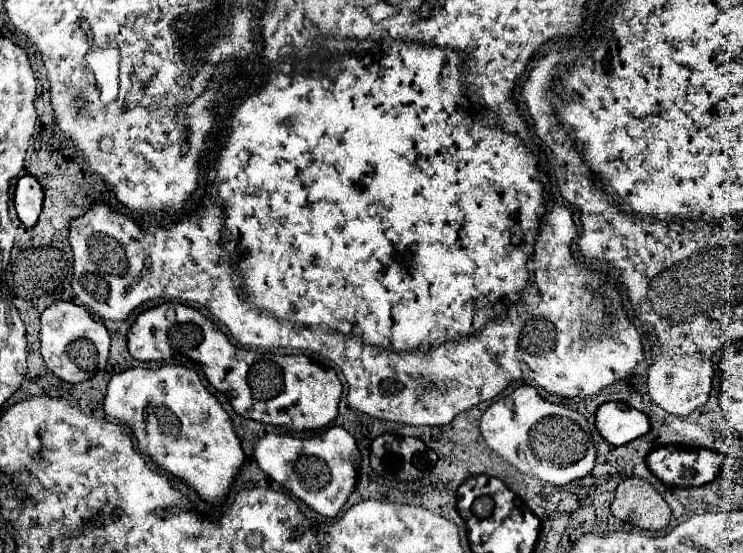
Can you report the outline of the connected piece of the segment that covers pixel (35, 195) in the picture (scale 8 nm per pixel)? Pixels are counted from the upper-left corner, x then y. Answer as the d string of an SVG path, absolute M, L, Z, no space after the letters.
M30 174L22 176L16 184L16 192L14 192L14 204L16 204L16 212L18 218L24 226L34 226L38 222L40 210L42 210L42 186L38 184L38 180Z

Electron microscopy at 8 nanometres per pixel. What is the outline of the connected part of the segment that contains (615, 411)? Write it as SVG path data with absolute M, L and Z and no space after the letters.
M604 402L596 412L596 430L612 446L628 444L650 430L648 416L624 402Z

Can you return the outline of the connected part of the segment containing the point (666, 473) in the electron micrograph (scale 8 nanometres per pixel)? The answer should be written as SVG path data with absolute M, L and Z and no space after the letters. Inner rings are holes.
M676 444L660 446L646 456L650 472L664 484L678 488L702 486L712 482L718 476L722 462L724 456L720 452L706 448L686 448ZM682 468L692 468L694 476L684 478Z

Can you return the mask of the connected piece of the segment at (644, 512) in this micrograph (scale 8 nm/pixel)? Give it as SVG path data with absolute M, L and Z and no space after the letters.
M626 478L616 488L612 514L622 522L644 530L660 530L670 518L672 510L664 498L642 478Z

